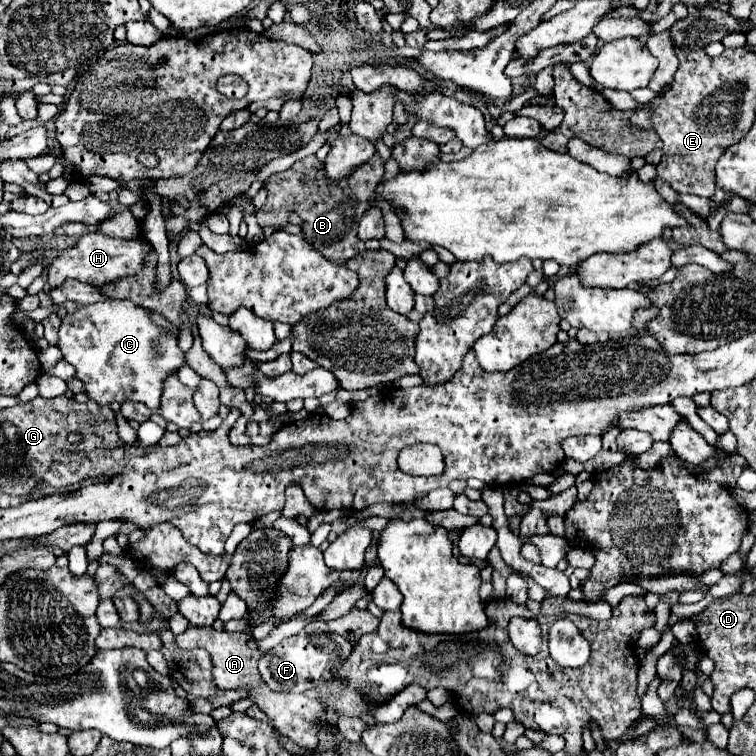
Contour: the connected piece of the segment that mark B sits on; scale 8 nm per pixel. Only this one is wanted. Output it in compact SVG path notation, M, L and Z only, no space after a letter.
M376 153L366 163L356 167L346 179L330 181L324 177L324 161L320 161L316 155L304 157L296 161L290 169L282 173L274 173L264 181L264 189L268 191L266 205L258 211L256 221L262 229L282 229L290 225L288 215L294 211L302 219L302 237L316 249L320 255L334 263L344 265L358 253L366 251L366 245L358 241L358 221L372 205L372 191L376 189L376 183L384 177L384 161Z

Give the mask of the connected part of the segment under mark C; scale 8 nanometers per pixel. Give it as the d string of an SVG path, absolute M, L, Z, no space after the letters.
M128 299L82 305L62 317L58 347L76 369L76 379L84 383L88 399L98 405L134 401L144 403L148 409L158 409L166 377L176 375L186 365L186 353L180 351L178 337L156 325L144 307Z

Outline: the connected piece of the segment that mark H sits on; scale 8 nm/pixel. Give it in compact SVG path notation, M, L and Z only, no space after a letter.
M88 233L84 237L80 237L76 241L76 247L68 247L64 249L58 259L50 265L48 269L48 283L50 285L60 285L66 277L70 279L78 279L78 281L86 281L90 285L104 285L110 283L114 279L126 277L136 273L138 269L142 269L142 261L146 259L146 253L150 251L150 247L138 239L112 239L112 237L104 237L98 233Z

